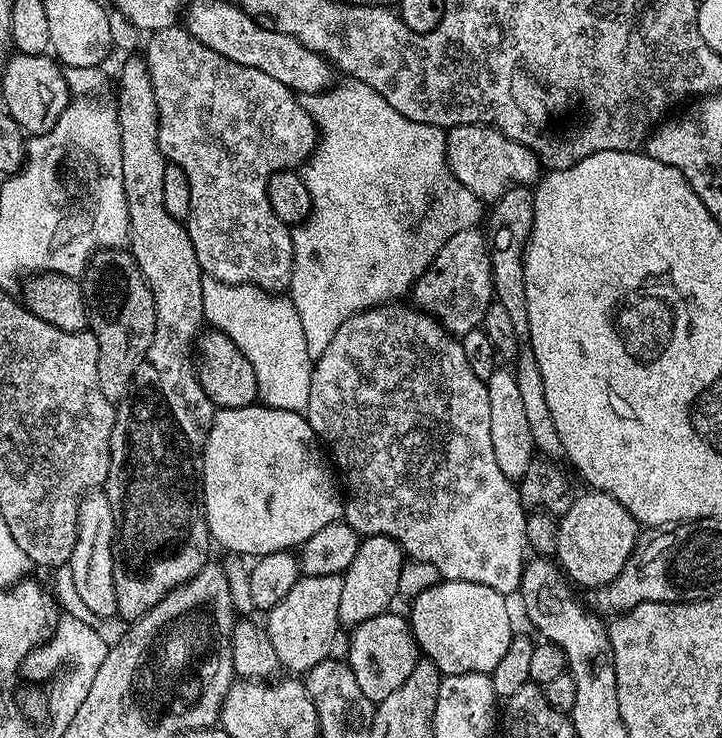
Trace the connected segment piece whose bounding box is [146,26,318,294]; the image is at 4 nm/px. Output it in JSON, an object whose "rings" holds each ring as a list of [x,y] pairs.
{"rings":[[[184,26],[163,28],[151,33],[147,37],[148,54],[146,61],[149,68],[150,80],[153,82],[154,98],[157,99],[158,118],[158,142],[165,161],[176,164],[186,174],[190,182],[190,214],[186,221],[186,227],[190,234],[190,242],[194,242],[194,254],[198,254],[198,266],[201,273],[213,276],[215,280],[221,280],[223,284],[253,284],[255,288],[261,288],[264,292],[280,294],[287,289],[292,277],[292,233],[289,225],[282,223],[270,210],[270,198],[268,197],[268,179],[275,172],[287,172],[301,167],[311,156],[316,148],[318,133],[316,124],[308,112],[307,107],[298,101],[297,93],[292,89],[282,86],[270,74],[262,74],[262,70],[254,70],[250,66],[242,66],[238,62],[230,62],[230,58],[222,58],[210,46],[202,46],[198,38],[191,36]]]}

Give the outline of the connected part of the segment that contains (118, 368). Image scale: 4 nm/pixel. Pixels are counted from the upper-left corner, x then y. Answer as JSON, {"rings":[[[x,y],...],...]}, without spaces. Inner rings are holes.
{"rings":[[[124,248],[97,251],[84,268],[82,287],[84,305],[88,307],[87,327],[92,337],[98,342],[98,390],[102,390],[107,400],[119,402],[130,390],[134,374],[144,361],[146,350],[150,350],[150,342],[156,333],[156,303],[152,297],[152,291],[148,288],[146,278],[136,264],[135,258],[132,257],[131,251]]]}

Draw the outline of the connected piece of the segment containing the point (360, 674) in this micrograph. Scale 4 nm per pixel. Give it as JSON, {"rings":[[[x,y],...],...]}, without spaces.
{"rings":[[[389,610],[370,618],[366,622],[355,625],[351,629],[352,637],[348,640],[348,656],[346,662],[354,670],[354,678],[358,678],[358,686],[362,686],[362,694],[373,702],[390,698],[402,682],[414,670],[418,659],[416,639],[412,633],[412,625],[396,613]]]}

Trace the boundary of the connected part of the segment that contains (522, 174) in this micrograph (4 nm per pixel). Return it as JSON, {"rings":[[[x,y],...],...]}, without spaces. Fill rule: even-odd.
{"rings":[[[463,124],[447,129],[446,158],[454,178],[482,202],[495,202],[511,188],[532,186],[541,179],[542,161],[535,152],[506,138],[487,124]]]}

